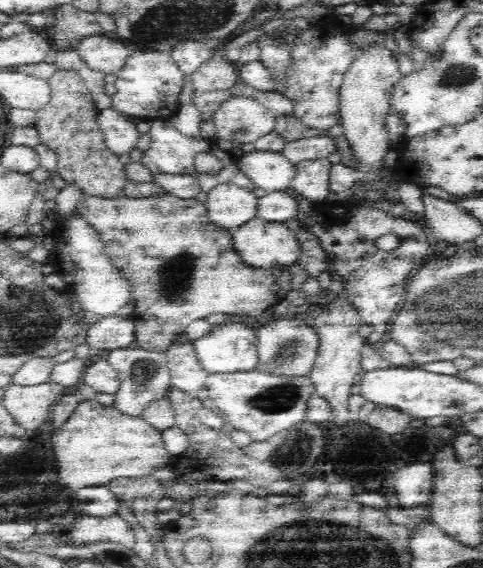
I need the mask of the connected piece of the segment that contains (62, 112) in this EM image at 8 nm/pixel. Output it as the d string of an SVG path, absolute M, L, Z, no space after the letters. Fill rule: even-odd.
M59 70L48 78L51 89L51 100L41 110L36 112L34 127L39 131L40 142L51 148L57 158L56 171L65 183L79 184L83 188L85 196L95 198L121 198L123 190L128 184L126 178L126 166L121 164L113 153L109 153L103 145L97 115L99 110L93 104L91 93L85 87L81 75L76 70Z

